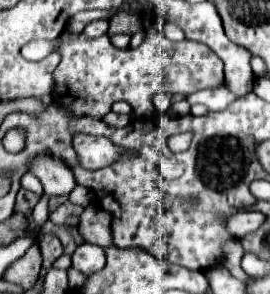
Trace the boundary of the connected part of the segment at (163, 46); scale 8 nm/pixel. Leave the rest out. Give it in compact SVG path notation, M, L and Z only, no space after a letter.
M150 29L148 37L144 39L144 43L136 49L118 49L112 45L108 37L98 37L98 39L90 39L86 35L60 35L60 47L56 49L62 55L60 65L54 69L54 93L52 99L54 103L58 103L64 111L72 113L74 117L96 117L102 119L112 103L116 101L128 101L132 105L132 111L136 117L144 117L144 115L152 115L154 107L152 107L152 95L158 91L164 93L172 93L172 95L182 95L188 97L200 89L212 89L212 87L220 87L224 85L224 63L222 59L204 43L196 43L190 39L182 39L182 41L170 41L166 39L160 31Z

